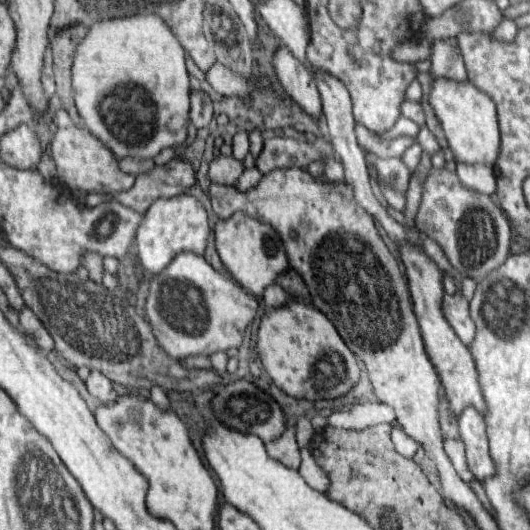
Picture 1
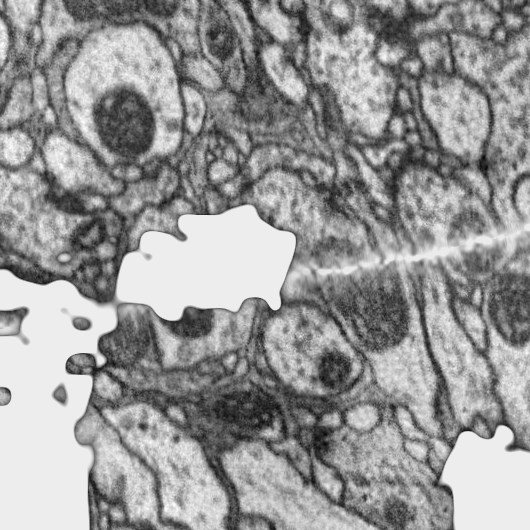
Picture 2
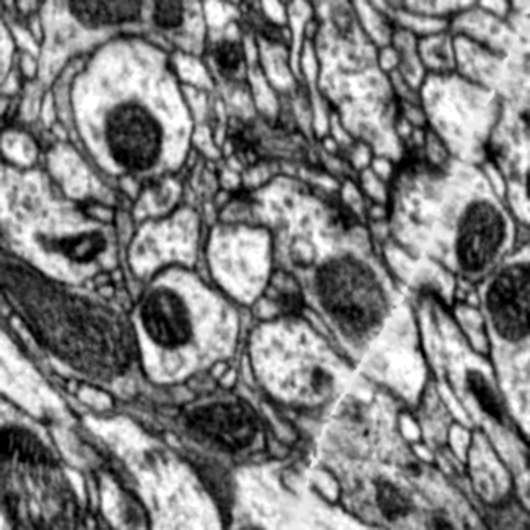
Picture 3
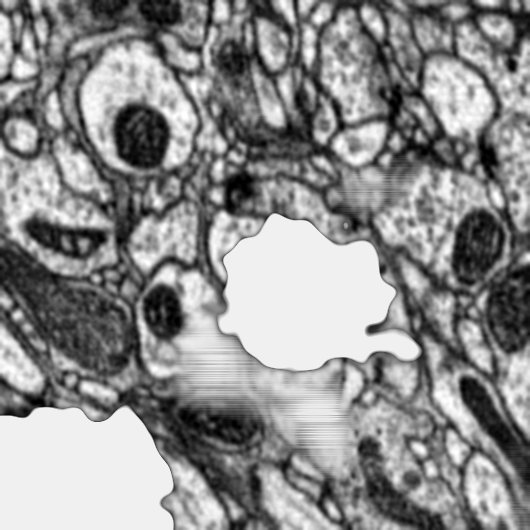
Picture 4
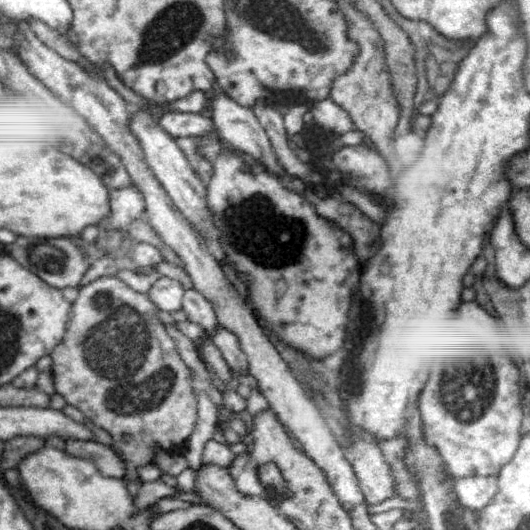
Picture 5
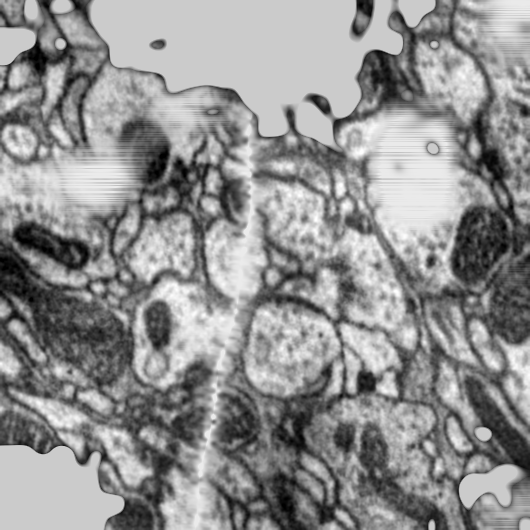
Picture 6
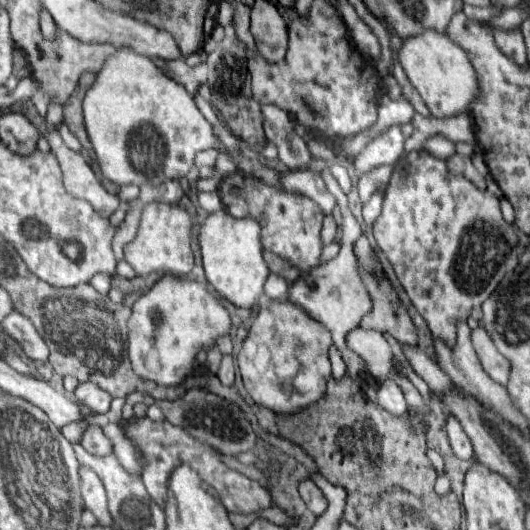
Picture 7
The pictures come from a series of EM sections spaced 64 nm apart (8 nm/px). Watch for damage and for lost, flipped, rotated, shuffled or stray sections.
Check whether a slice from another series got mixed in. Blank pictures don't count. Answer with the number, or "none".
5

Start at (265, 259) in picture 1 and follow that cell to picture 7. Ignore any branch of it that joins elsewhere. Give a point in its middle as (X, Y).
(231, 249)

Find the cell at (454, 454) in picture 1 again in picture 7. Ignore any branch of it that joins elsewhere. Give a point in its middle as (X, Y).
(462, 448)

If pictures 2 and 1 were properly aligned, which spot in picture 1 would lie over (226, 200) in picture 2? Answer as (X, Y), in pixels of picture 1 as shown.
(234, 198)

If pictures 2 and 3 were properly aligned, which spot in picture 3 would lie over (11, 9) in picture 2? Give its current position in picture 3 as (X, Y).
(16, 15)

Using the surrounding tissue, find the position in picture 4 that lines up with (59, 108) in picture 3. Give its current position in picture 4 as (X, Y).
(62, 100)

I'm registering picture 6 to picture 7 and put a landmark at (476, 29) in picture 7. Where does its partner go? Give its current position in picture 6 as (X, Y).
(477, 22)

